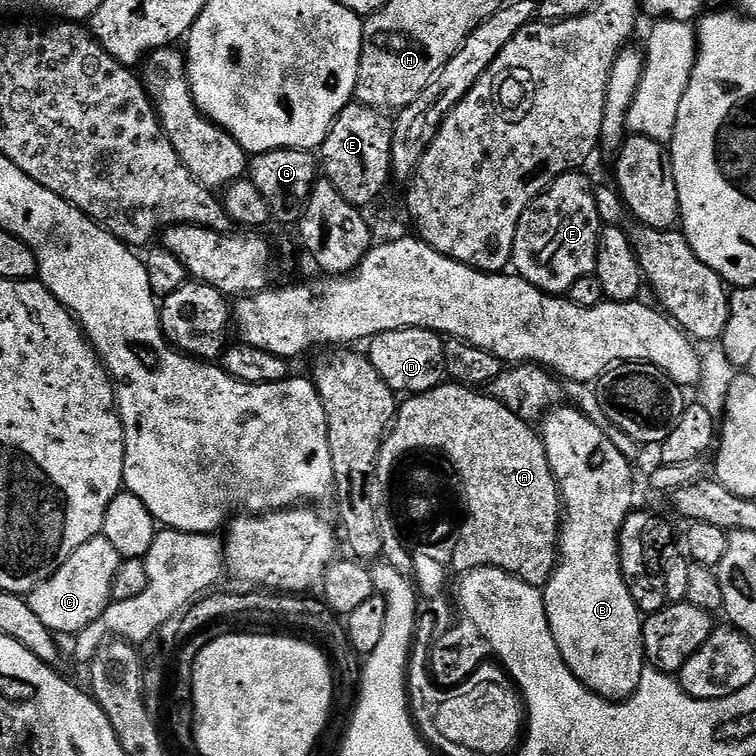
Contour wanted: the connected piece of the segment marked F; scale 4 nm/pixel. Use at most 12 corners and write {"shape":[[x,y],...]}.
{"shape":[[555,177],[514,234],[515,275],[563,297],[596,271],[594,184]]}

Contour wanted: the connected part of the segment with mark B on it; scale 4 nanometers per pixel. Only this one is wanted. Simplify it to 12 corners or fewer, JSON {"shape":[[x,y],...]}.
{"shape":[[590,417],[542,420],[560,488],[542,589],[574,678],[627,700],[644,620],[620,569],[632,468]]}

